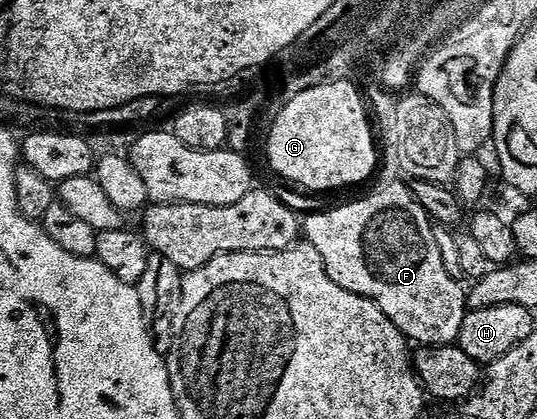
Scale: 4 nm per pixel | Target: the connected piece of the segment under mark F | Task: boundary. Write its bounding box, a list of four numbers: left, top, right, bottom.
[303,180,467,347]

